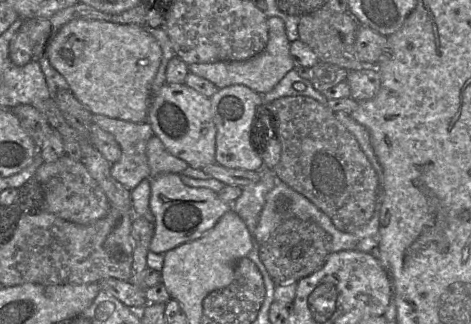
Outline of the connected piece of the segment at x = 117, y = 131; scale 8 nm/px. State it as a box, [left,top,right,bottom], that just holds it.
[92,114,154,191]

